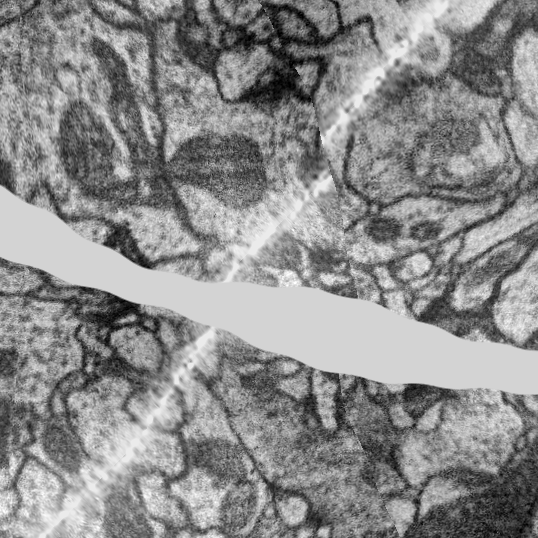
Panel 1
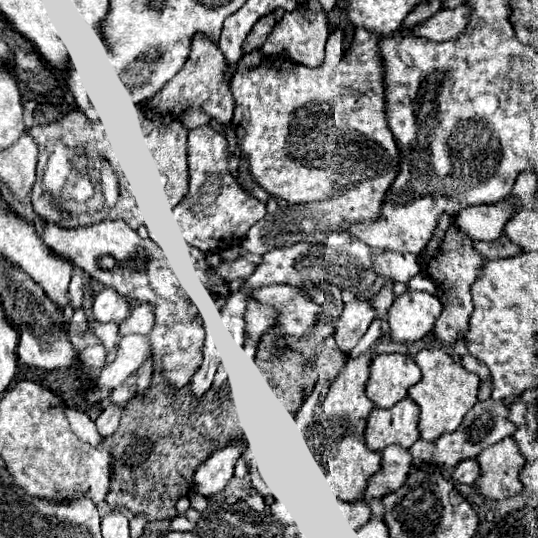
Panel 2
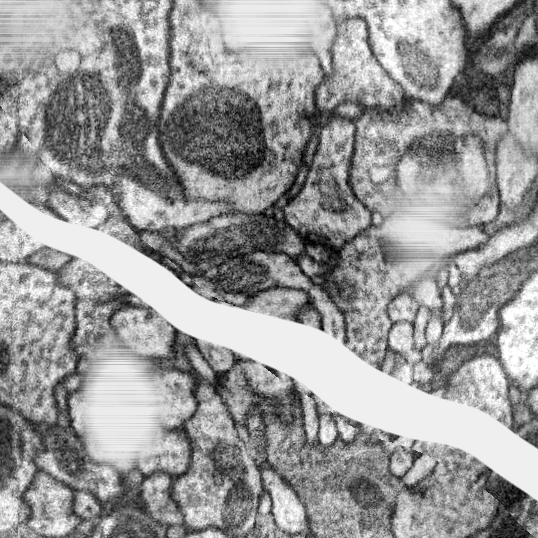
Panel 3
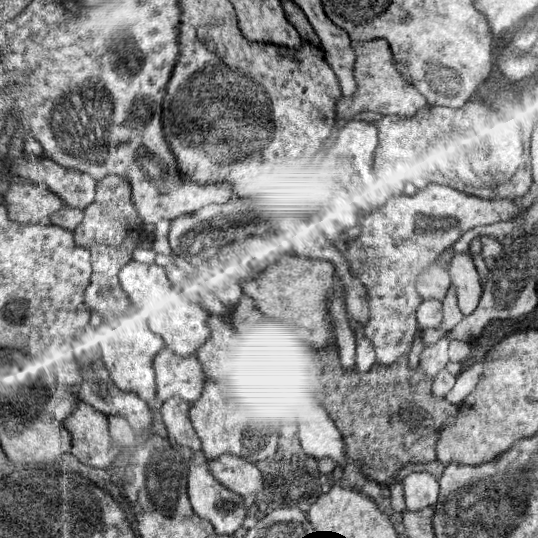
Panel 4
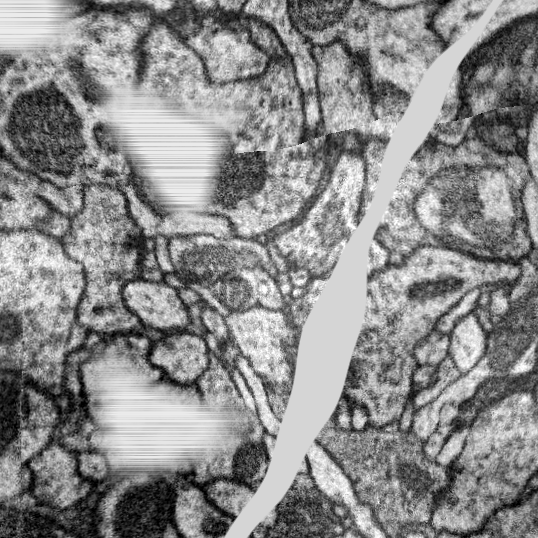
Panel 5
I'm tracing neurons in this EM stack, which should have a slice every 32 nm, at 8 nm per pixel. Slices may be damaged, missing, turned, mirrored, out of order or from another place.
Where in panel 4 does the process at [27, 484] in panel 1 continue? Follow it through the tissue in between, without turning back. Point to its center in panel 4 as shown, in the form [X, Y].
[92, 443]

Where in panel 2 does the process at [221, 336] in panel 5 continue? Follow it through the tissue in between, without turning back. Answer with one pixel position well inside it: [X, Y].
[355, 318]

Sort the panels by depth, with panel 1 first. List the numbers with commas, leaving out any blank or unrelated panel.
1, 2, 3, 4, 5

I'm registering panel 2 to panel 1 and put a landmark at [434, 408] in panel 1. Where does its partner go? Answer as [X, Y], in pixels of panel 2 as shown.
[75, 414]

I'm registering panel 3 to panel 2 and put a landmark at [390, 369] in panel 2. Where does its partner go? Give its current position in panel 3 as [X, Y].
[167, 386]

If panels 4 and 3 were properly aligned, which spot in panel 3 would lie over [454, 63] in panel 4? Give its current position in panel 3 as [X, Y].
[431, 52]

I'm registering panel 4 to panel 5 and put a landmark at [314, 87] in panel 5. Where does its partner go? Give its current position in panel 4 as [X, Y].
[352, 73]

